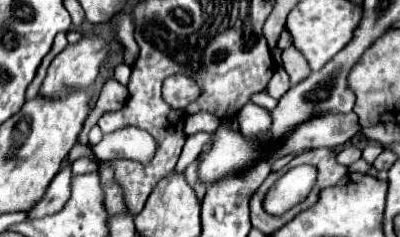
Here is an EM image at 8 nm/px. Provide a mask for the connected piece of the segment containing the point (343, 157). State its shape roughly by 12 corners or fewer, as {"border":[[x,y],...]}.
{"border":[[353,144],[337,154],[337,162],[351,166],[361,158],[361,150]]}

